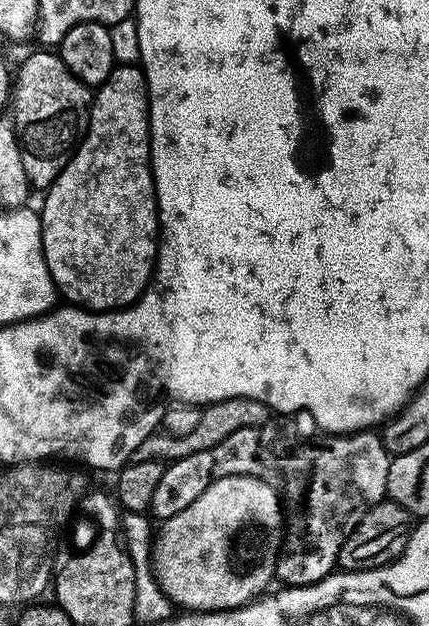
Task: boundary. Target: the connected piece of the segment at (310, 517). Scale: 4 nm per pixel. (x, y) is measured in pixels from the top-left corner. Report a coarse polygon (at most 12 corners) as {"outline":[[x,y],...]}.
{"outline":[[376,430],[333,433],[305,491],[279,498],[276,578],[334,574],[343,545],[386,502],[391,456]]}

